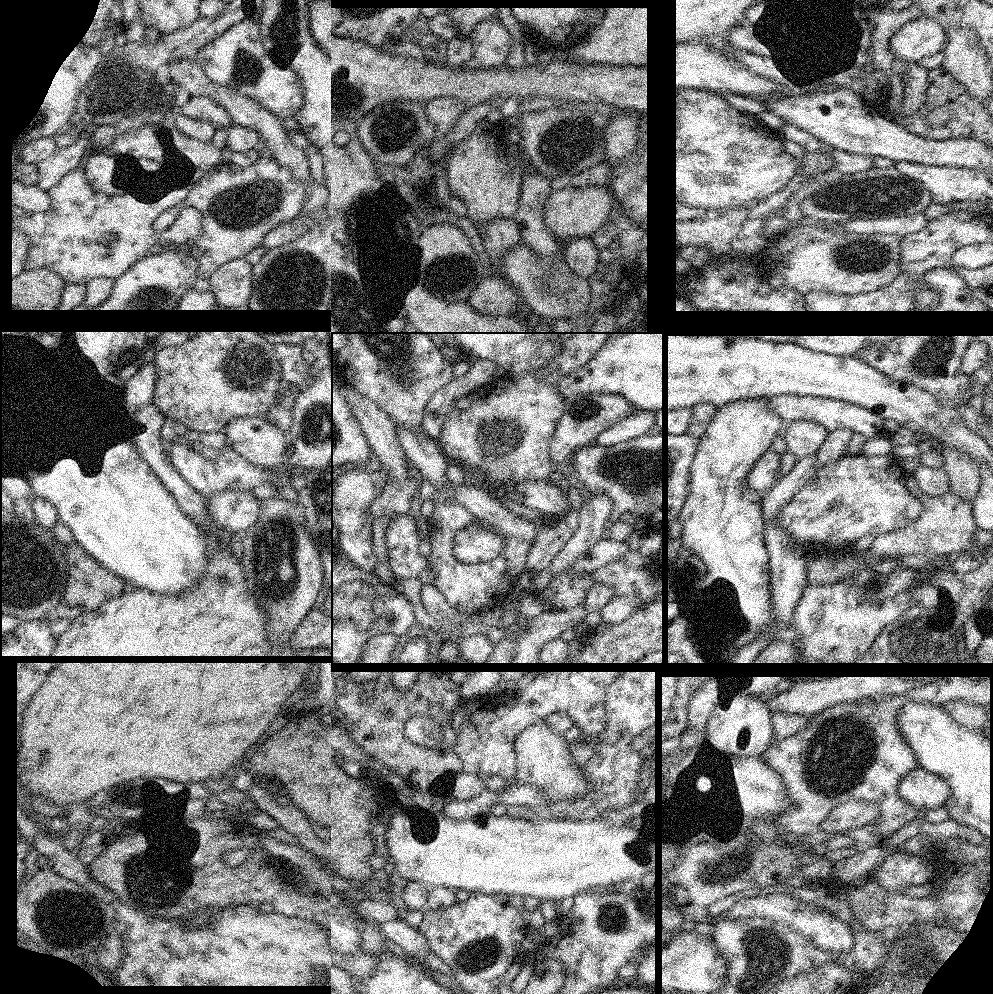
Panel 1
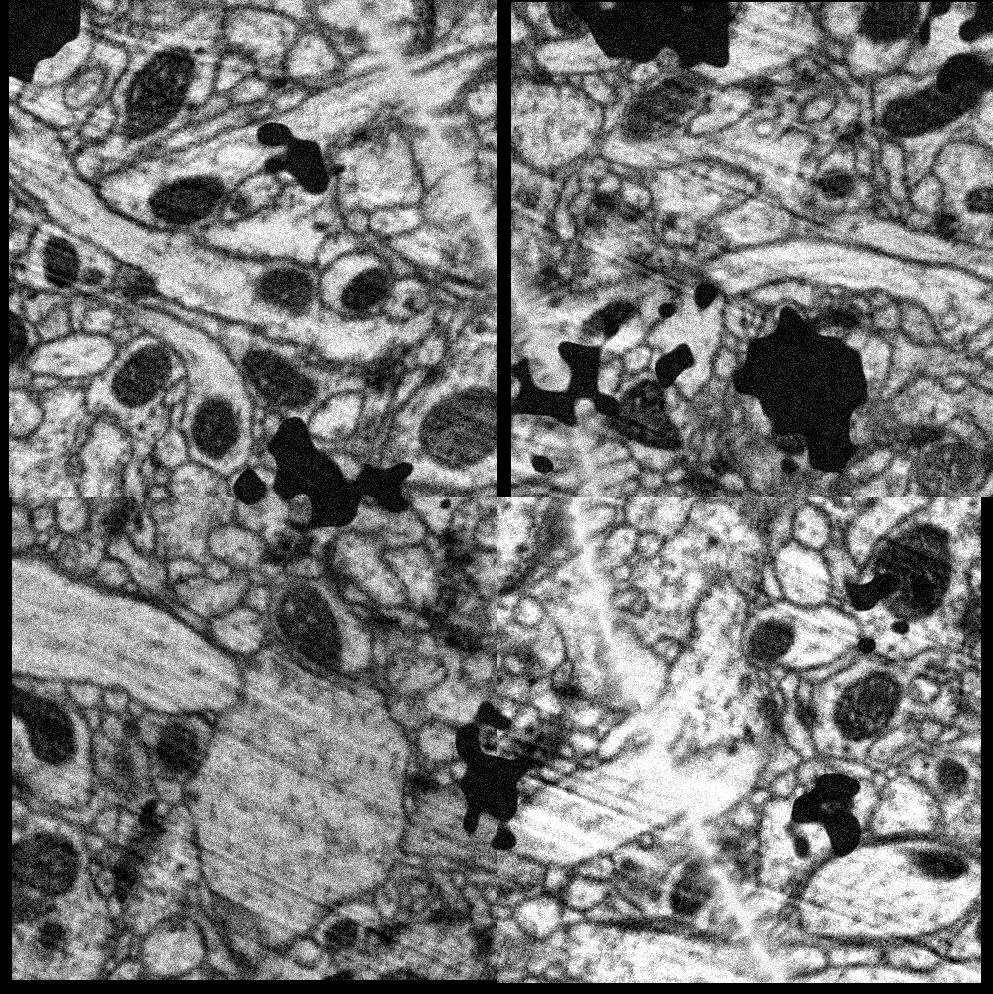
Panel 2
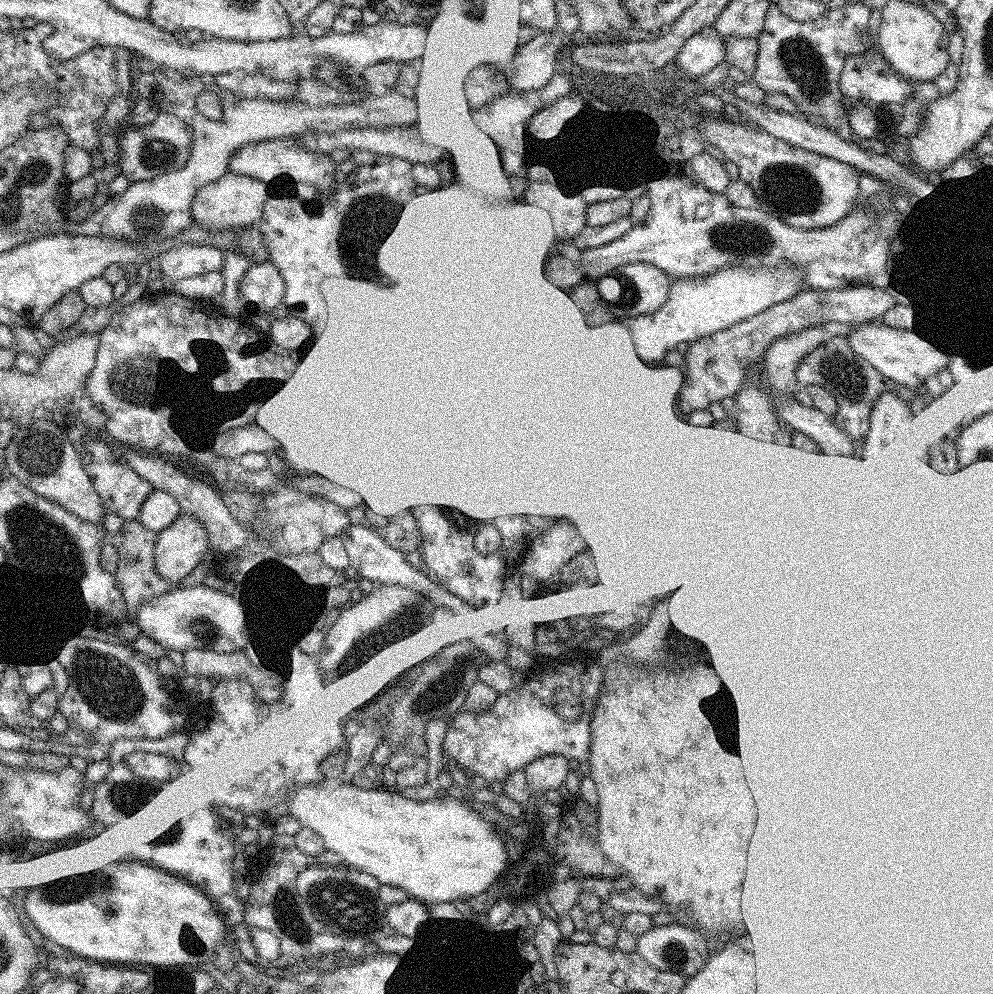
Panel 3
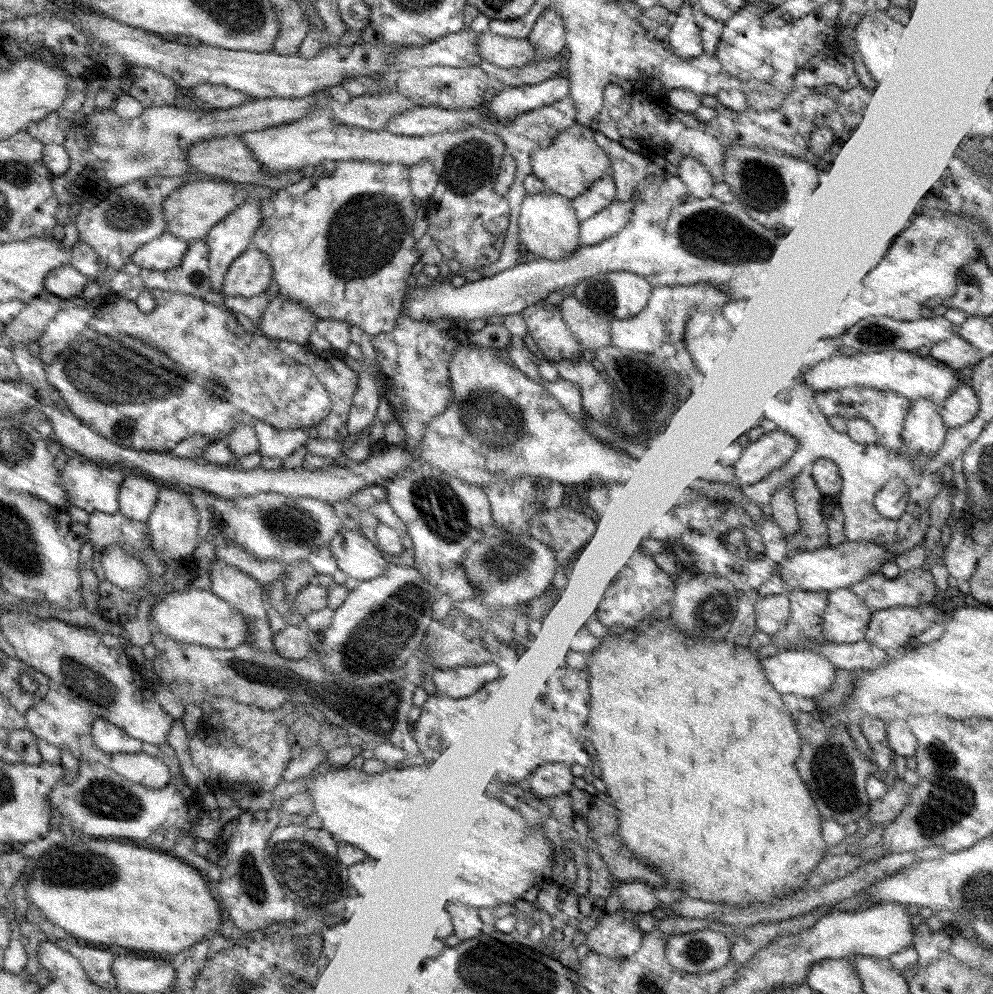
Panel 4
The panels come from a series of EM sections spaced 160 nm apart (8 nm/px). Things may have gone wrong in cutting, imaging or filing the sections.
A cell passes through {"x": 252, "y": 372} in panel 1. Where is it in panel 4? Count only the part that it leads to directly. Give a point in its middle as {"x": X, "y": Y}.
{"x": 812, "y": 535}

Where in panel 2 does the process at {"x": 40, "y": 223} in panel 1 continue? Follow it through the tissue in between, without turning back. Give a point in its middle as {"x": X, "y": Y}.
{"x": 23, "y": 477}

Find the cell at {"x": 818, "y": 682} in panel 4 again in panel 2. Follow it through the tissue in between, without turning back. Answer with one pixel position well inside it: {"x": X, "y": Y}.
{"x": 240, "y": 633}

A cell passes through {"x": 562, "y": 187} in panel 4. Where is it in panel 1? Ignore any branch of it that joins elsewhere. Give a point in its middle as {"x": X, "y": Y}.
{"x": 487, "y": 173}

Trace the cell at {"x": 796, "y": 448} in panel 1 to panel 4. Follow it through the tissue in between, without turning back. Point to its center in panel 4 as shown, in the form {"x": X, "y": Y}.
{"x": 250, "y": 275}

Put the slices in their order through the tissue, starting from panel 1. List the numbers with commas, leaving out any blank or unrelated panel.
1, 2, 3, 4

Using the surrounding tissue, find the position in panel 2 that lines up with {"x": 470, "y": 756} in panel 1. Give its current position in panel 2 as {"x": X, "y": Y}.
{"x": 579, "y": 711}

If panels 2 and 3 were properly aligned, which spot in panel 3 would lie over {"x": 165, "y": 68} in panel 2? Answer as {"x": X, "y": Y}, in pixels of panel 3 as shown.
{"x": 807, "y": 54}

